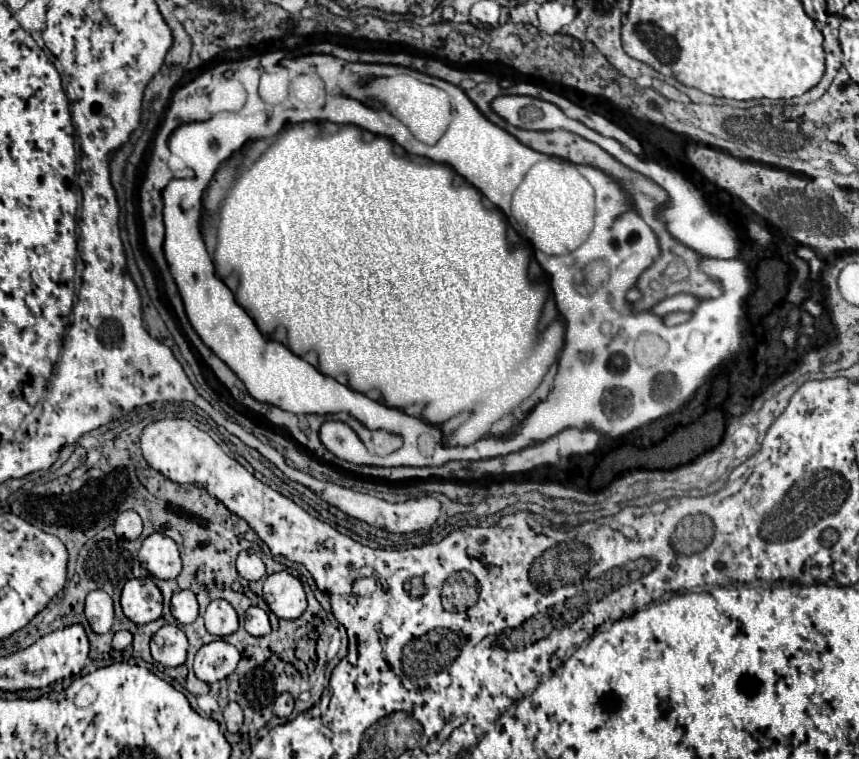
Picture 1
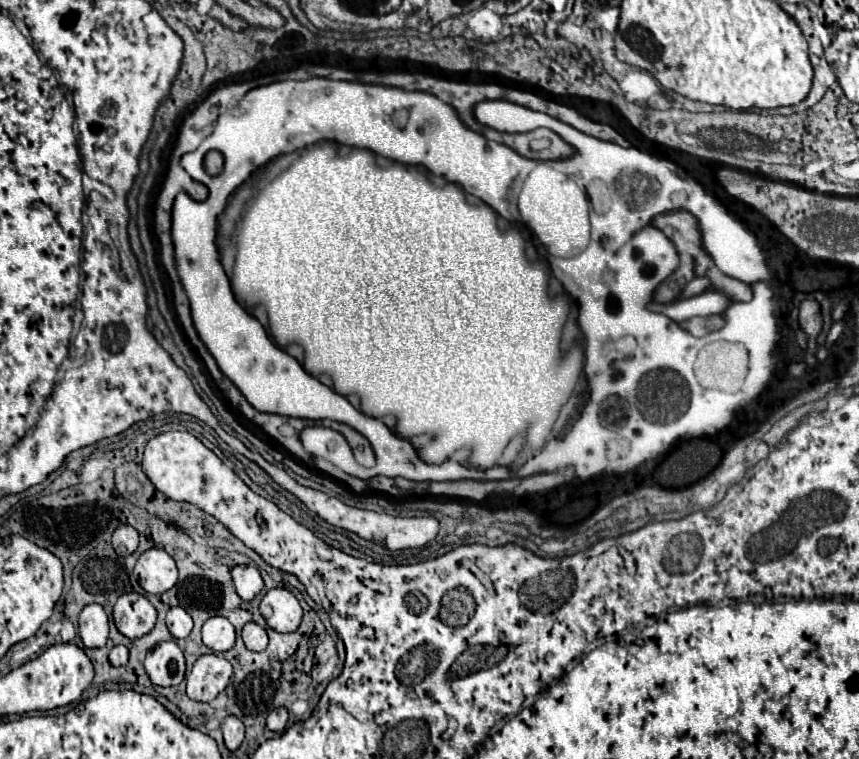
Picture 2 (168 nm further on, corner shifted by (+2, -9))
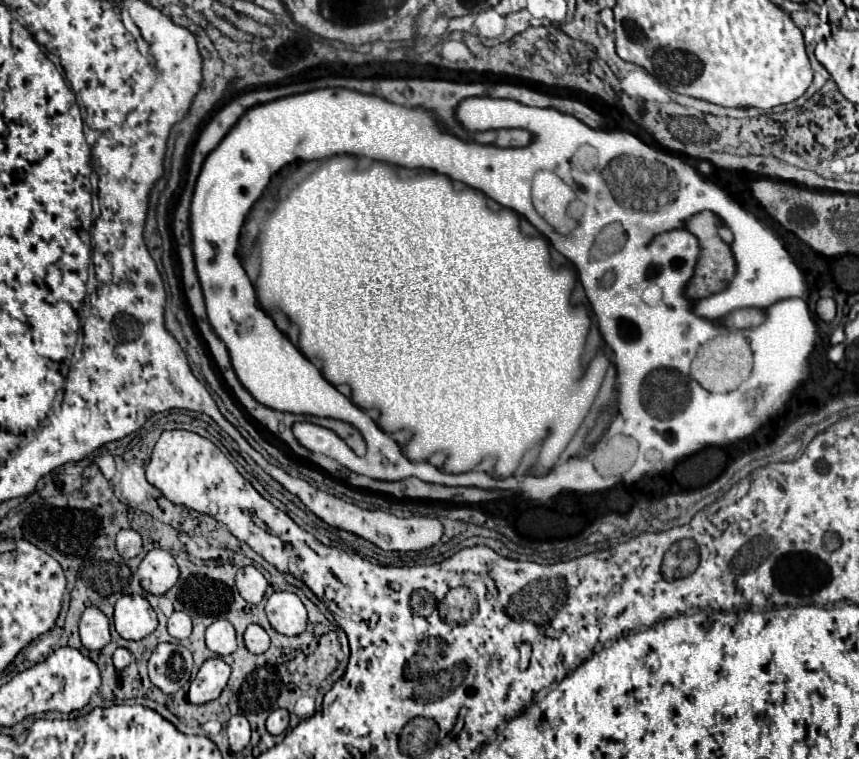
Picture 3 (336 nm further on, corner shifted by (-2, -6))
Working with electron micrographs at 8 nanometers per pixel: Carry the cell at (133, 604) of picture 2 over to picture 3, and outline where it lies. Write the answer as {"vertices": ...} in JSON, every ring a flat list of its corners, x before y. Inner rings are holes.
{"vertices":[[124,595,114,607,114,627,124,639,144,639,158,627,156,611,142,595]]}

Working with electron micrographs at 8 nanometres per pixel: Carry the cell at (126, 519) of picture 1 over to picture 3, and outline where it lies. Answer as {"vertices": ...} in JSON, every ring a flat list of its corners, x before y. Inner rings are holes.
{"vertices":[[122,529,116,537,116,551,124,557,124,559,130,559,130,557,136,557,142,549,142,537,134,531,134,529]]}

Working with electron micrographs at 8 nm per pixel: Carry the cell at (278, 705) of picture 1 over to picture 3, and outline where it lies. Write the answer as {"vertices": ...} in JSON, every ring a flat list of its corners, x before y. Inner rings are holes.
{"vertices":[[276,709,270,713,268,721,266,721,266,729,272,735,280,735,288,729,288,711,286,709]]}

